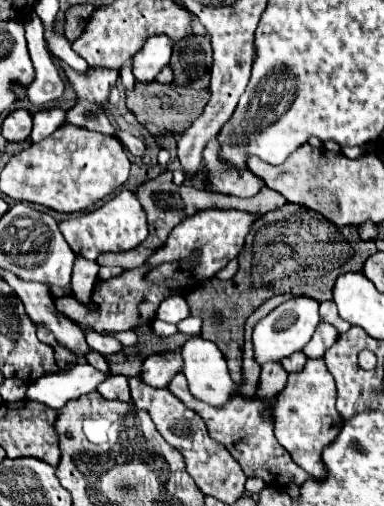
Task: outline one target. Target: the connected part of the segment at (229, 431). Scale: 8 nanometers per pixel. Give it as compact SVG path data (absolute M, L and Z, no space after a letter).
M175 373L175 377L169 381L167 389L179 397L183 401L185 407L193 409L197 415L201 415L201 419L205 421L207 429L209 429L209 437L215 443L221 443L231 455L233 459L241 465L243 473L247 477L259 477L263 479L269 487L275 489L287 489L287 485L295 483L297 487L301 487L307 479L313 479L311 475L307 475L287 453L287 449L283 449L279 445L279 441L273 435L273 417L267 415L267 407L261 399L257 397L245 397L241 393L233 393L229 397L229 401L221 407L213 407L207 405L199 399L195 399L189 389L187 389L187 379L183 377L183 373Z

